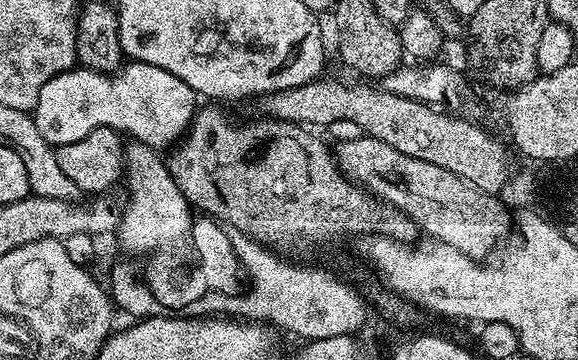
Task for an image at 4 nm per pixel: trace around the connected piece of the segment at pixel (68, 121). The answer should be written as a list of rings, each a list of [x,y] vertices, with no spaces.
[[[130,61],[113,73],[75,67],[58,74],[40,91],[32,114],[36,129],[53,147],[80,141],[92,129],[106,127],[160,151],[181,140],[197,108],[197,92],[180,77],[160,66]]]

